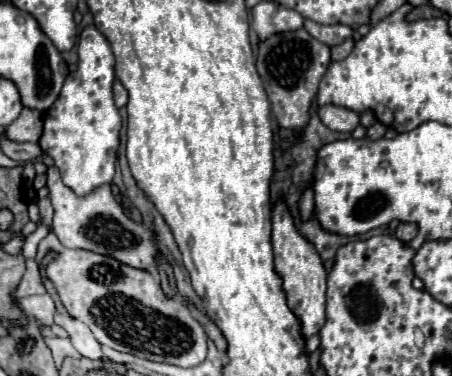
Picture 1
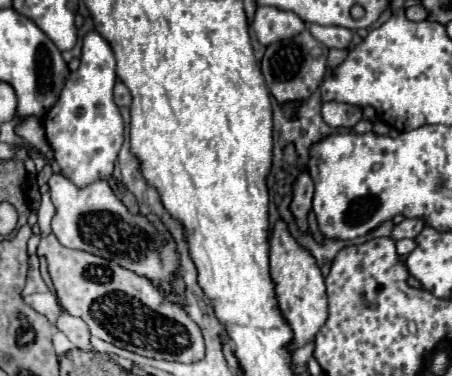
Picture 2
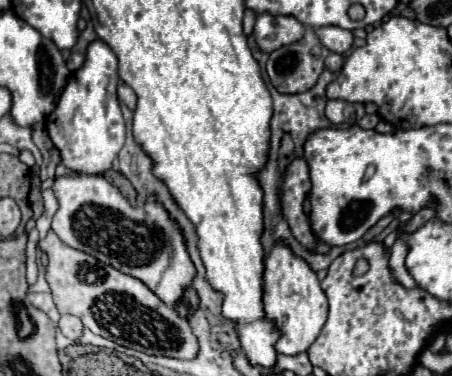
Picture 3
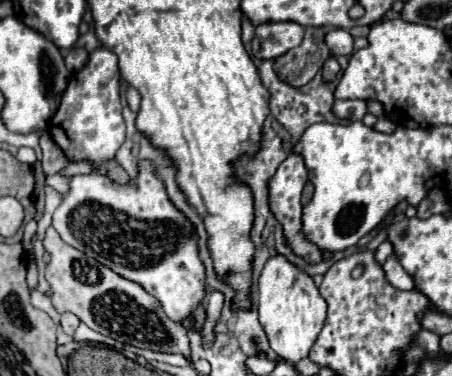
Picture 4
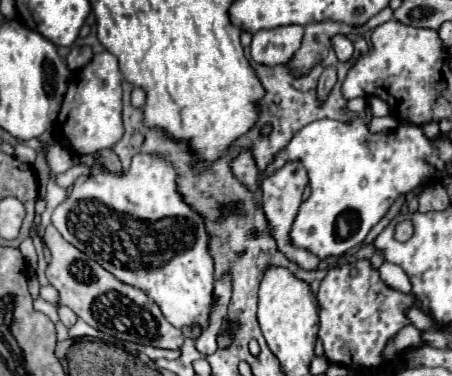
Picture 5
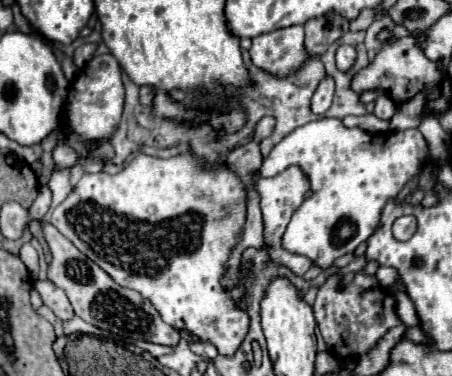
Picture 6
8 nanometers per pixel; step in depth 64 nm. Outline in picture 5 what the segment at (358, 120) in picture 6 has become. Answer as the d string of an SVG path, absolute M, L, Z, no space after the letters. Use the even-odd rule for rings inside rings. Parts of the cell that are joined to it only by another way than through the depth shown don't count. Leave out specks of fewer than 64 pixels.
M390 116L372 118L368 122L368 130L372 133L388 133L398 127L398 121Z

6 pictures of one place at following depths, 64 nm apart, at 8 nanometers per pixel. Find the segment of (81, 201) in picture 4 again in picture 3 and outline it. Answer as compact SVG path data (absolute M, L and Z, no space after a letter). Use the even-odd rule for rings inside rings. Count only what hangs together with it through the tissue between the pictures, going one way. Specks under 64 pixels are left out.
M102 174L56 178L54 192L58 196L58 212L52 220L52 230L66 246L82 250L96 260L114 266L116 270L142 280L164 304L176 306L182 302L184 290L192 286L196 268L186 250L186 240L180 226L170 218L162 202L152 194L144 204L132 206L120 190Z

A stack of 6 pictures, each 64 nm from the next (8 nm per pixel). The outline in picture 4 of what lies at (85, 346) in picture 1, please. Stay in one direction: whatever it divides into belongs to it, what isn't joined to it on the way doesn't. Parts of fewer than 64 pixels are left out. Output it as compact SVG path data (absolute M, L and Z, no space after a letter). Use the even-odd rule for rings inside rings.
M64 312L64 314L62 314L60 324L62 324L62 328L64 328L64 332L66 332L66 334L72 334L72 332L78 328L80 320L78 320L72 312Z

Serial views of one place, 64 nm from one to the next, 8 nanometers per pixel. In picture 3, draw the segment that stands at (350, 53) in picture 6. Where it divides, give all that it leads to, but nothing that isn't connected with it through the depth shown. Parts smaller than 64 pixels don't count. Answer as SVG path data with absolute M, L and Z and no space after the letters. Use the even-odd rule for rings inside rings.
M324 26L324 28L318 28L316 34L318 34L320 42L330 52L344 54L352 48L352 32L350 30L344 30L344 28L338 28L338 26Z

